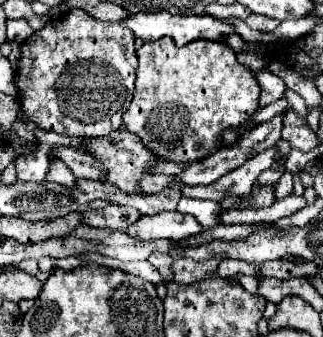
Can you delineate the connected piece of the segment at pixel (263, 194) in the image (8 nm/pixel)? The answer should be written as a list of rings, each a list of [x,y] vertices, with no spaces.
[[[257,182],[253,184],[253,190],[251,194],[247,196],[247,200],[251,202],[249,208],[269,208],[273,202],[275,202],[275,188],[273,186],[259,186]]]

